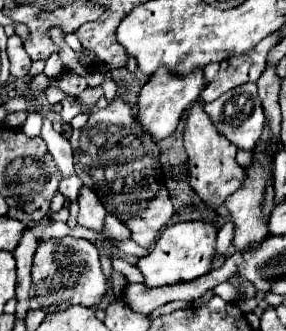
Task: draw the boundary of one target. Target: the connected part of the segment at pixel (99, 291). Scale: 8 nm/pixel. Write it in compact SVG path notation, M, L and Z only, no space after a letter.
M63 237L63 239L47 241L37 247L37 253L33 259L31 309L57 313L71 305L93 307L101 303L107 291L109 291L109 283L99 265L99 251L87 239Z

